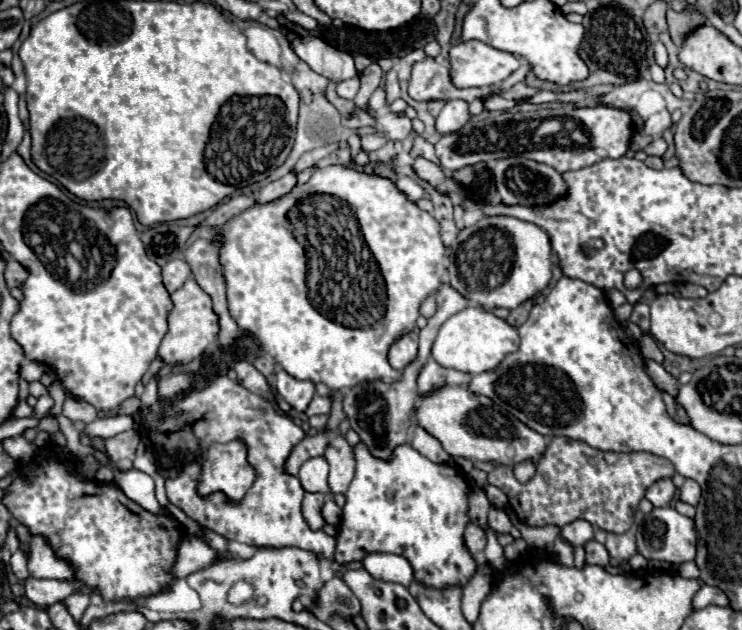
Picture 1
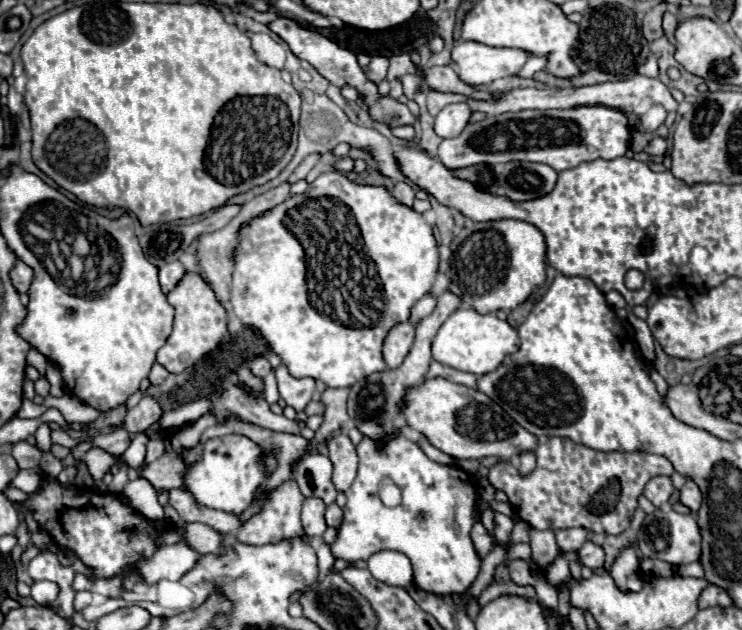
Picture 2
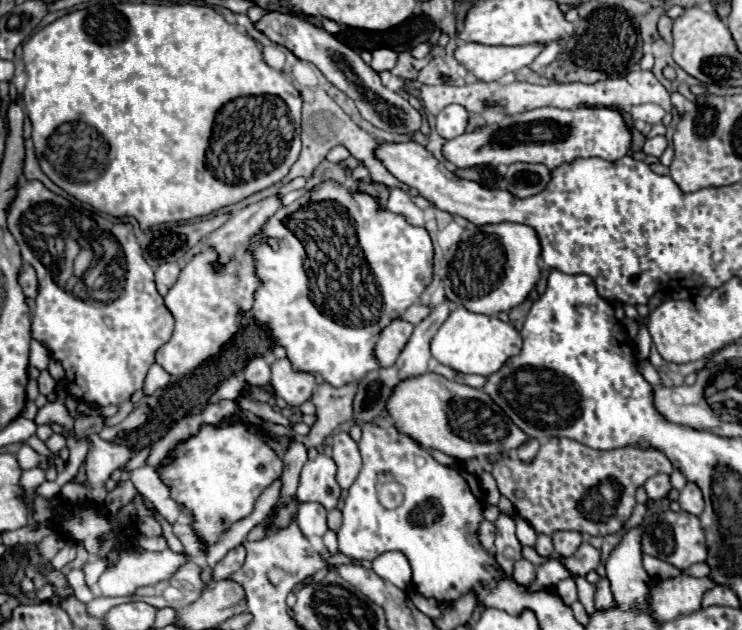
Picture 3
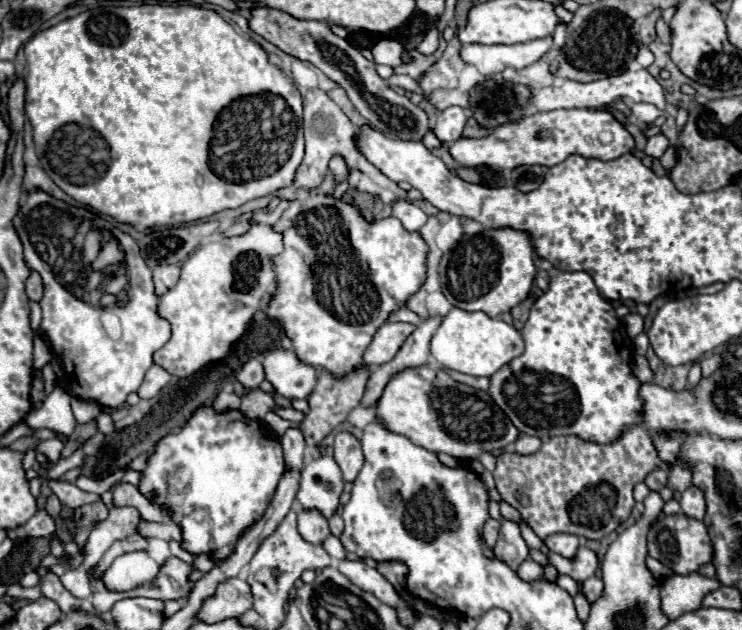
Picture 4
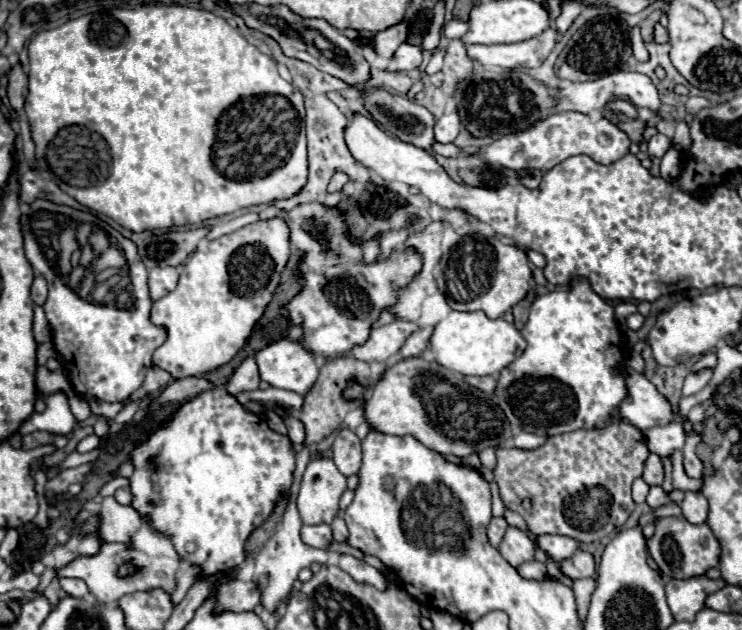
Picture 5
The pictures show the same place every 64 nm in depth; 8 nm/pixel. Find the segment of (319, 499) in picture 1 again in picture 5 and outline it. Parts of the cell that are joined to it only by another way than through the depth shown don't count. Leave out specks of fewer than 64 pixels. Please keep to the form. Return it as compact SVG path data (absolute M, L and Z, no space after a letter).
M304 524L302 530L302 540L312 546L312 548L328 548L328 544L332 542L332 530L328 524Z

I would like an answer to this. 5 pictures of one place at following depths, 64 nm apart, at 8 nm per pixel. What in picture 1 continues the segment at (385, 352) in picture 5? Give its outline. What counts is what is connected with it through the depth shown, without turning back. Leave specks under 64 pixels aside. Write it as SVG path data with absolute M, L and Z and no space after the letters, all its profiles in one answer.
M410 332L408 336L402 336L388 352L388 360L392 368L404 370L410 362L414 362L418 356L418 332Z

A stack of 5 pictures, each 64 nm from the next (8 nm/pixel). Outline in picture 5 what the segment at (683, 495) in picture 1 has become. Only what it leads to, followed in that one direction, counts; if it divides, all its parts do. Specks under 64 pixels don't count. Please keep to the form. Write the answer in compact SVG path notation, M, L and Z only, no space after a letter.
M686 492L680 504L682 516L692 524L704 524L708 516L708 500L700 492Z

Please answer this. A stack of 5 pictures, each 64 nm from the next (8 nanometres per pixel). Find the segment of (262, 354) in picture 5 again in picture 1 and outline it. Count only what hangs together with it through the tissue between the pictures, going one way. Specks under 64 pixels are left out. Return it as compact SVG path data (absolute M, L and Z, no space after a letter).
M284 370L276 372L276 390L278 394L298 412L304 412L314 396L314 384L308 380L296 380Z

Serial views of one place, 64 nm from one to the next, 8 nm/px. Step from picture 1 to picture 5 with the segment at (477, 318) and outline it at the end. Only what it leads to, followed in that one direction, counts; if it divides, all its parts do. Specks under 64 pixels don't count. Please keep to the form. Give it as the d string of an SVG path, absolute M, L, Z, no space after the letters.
M452 310L432 334L432 352L436 360L458 374L464 376L496 376L502 368L512 364L526 348L526 340L514 324L496 318L490 320L484 312L458 312Z

